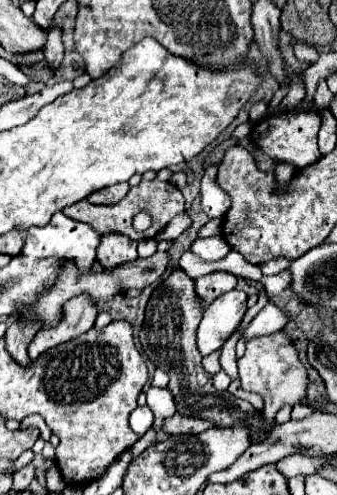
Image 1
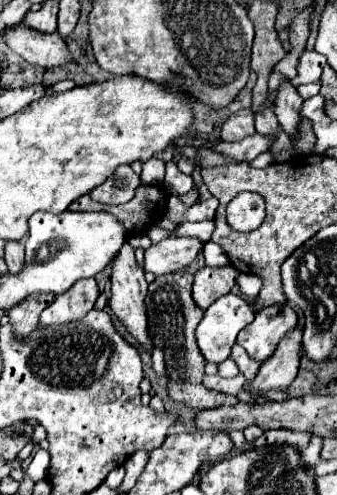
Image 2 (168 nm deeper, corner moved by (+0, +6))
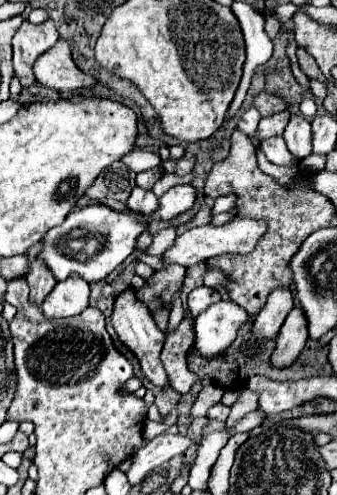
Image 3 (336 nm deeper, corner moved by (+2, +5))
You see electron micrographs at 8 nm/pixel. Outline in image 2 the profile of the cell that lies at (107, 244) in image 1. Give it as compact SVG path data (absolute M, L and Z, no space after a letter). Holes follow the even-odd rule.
M124 243L124 247L120 249L120 253L116 255L116 261L112 261L114 269L112 269L112 295L110 295L110 309L114 311L114 315L122 321L122 325L128 329L128 333L132 337L138 339L138 343L144 347L144 351L152 353L154 343L152 337L148 333L148 317L146 317L146 291L148 291L148 283L144 279L144 271L136 265L134 259L134 249Z

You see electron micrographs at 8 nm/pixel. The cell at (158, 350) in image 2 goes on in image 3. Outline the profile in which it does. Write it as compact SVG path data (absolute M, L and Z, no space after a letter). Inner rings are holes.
M176 294L176 298L174 298L174 308L172 308L172 312L170 312L170 320L168 320L168 330L166 330L166 332L174 334L178 322L182 322L182 318L184 318L184 308L182 308L182 302L180 302L180 294Z

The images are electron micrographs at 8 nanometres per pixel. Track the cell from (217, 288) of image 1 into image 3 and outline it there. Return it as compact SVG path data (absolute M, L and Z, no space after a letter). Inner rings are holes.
M198 286L188 294L188 306L190 306L190 312L194 318L218 300L220 300L220 292L214 288L208 288L208 286Z

